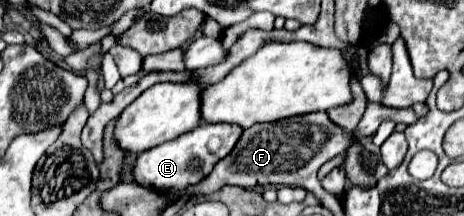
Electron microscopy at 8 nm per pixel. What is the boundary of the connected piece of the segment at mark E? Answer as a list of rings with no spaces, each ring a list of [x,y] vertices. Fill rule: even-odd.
[[[201,124],[199,128],[195,128],[195,132],[179,136],[179,140],[171,140],[167,144],[141,152],[133,168],[135,180],[137,184],[151,186],[159,192],[179,192],[205,178],[213,170],[213,166],[235,148],[241,134],[243,128],[239,124]]]

